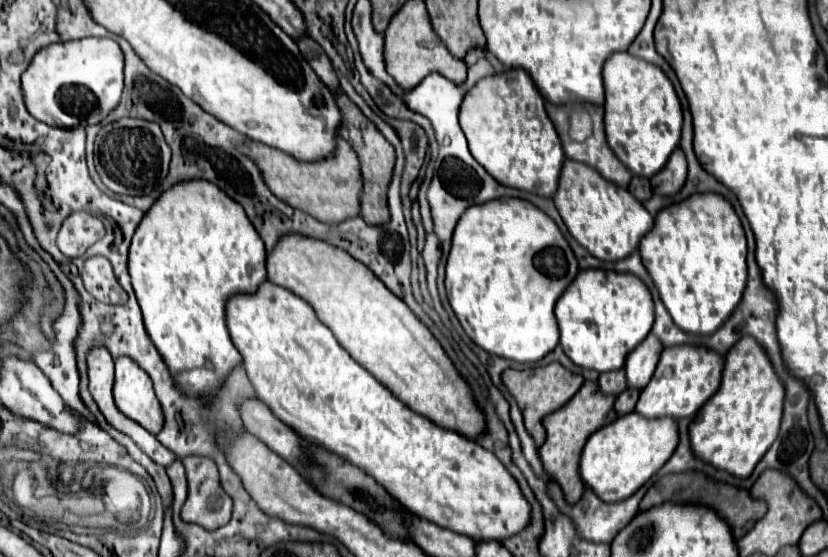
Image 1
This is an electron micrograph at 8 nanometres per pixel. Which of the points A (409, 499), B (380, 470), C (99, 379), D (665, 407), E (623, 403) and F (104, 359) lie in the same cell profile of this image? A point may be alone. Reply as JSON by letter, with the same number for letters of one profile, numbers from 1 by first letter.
{"A":1,"B":1,"C":2,"D":3,"E":4,"F":2}

